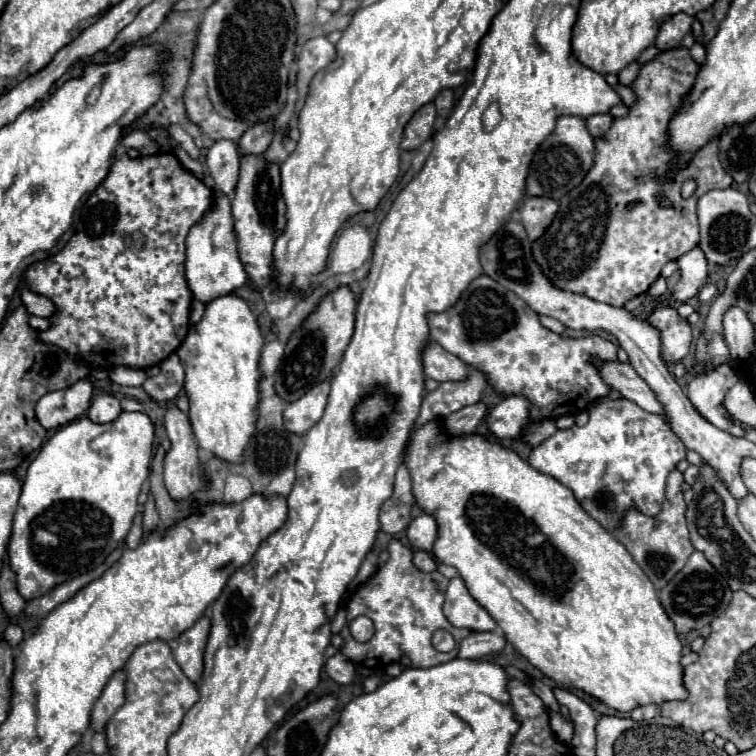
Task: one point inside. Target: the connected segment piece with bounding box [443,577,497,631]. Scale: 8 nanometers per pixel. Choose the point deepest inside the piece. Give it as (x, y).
(460, 608)

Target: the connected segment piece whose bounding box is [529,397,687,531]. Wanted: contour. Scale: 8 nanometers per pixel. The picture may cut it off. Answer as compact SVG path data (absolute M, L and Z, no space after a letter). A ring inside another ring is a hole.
M621 397L593 407L587 425L557 429L531 451L529 463L567 485L581 507L605 529L613 531L619 527L627 507L635 507L645 515L659 513L665 499L665 479L685 457L685 451L665 417L647 413L637 403Z

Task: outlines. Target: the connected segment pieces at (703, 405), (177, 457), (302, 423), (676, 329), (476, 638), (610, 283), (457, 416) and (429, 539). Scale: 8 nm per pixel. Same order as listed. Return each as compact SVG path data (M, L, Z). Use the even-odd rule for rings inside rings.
M731 363L717 367L711 375L691 379L687 387L687 397L695 405L695 409L717 429L727 431L731 435L743 435L743 429L729 417L725 409L725 393L737 383L739 373Z
M175 405L165 415L171 449L165 455L165 487L173 499L183 499L201 487L199 447L189 417Z
M329 375L329 379L321 381L317 387L311 387L301 399L287 403L287 409L283 413L283 421L291 433L303 435L321 419L325 403L327 403L327 395L329 395L331 377L333 375Z
M671 303L657 307L645 321L661 327L661 353L667 363L679 363L689 353L691 325Z
M471 633L459 645L459 659L479 659L489 653L499 653L505 647L505 637L499 633Z
M675 47L669 51L661 51L655 59L645 63L637 75L637 79L629 85L635 93L635 103L629 107L627 117L613 119L613 125L601 139L595 139L595 163L581 181L565 199L559 201L559 213L553 219L551 227L545 231L541 239L533 243L533 257L541 265L543 273L565 291L587 295L595 301L609 303L621 307L625 301L645 293L649 285L659 277L661 267L687 253L699 243L699 225L697 225L697 199L711 189L725 189L733 183L731 175L719 163L717 139L709 141L705 147L697 151L687 169L675 175L675 181L661 183L655 177L665 173L667 163L671 161L671 151L665 149L665 127L669 117L679 109L683 95L691 89L699 65L693 61L689 49ZM687 179L697 181L695 193L685 201L681 197L681 185ZM661 197L671 201L671 207L661 207ZM637 201L639 205L631 211L625 211L625 205Z
M475 403L475 405L463 407L461 411L455 411L453 415L445 417L443 425L451 435L467 435L477 429L477 425L483 421L487 411L489 411L487 403Z
M421 513L407 527L407 539L415 549L431 551L435 537L437 537L437 523L431 515Z

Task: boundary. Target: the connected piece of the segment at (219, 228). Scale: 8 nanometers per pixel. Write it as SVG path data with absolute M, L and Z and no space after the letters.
M215 193L213 209L197 223L187 235L187 261L185 261L185 275L193 297L201 303L209 303L213 295L229 295L245 285L247 275L237 255L237 241L233 231L233 217L231 217L231 201L225 195Z

